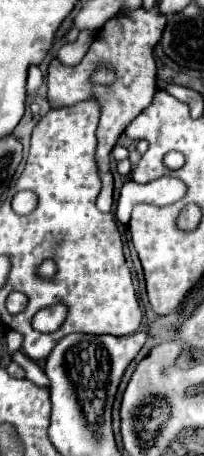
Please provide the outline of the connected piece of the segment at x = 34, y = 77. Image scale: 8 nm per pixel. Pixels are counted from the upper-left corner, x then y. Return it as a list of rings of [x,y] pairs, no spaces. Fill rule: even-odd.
[[[29,67],[29,73],[27,73],[27,91],[35,93],[39,89],[41,81],[43,81],[43,75],[41,75],[39,67]]]

